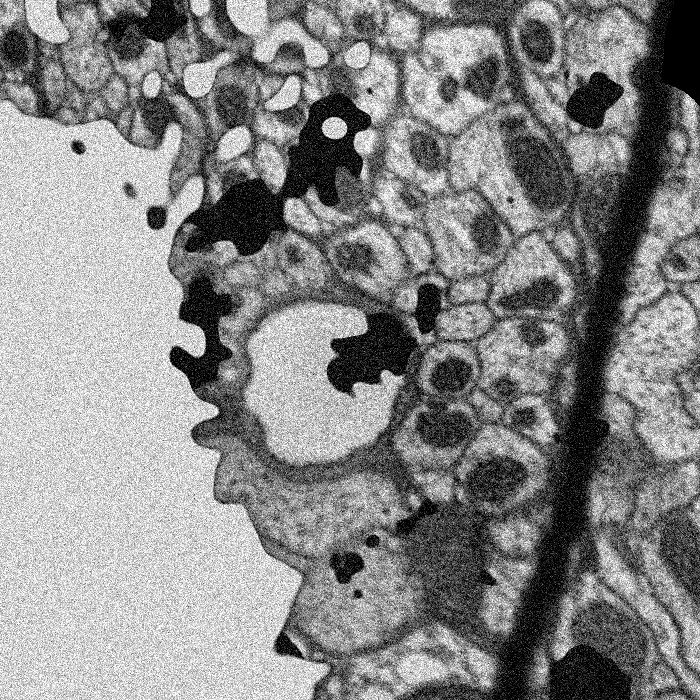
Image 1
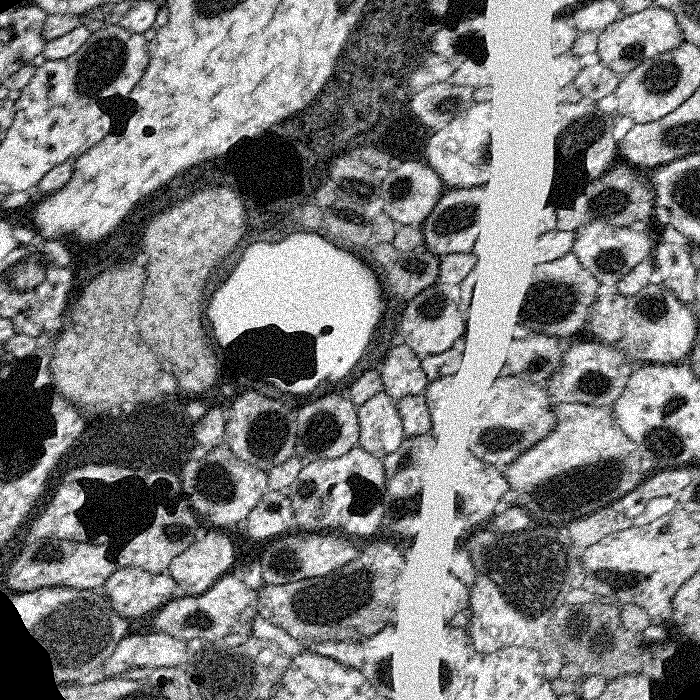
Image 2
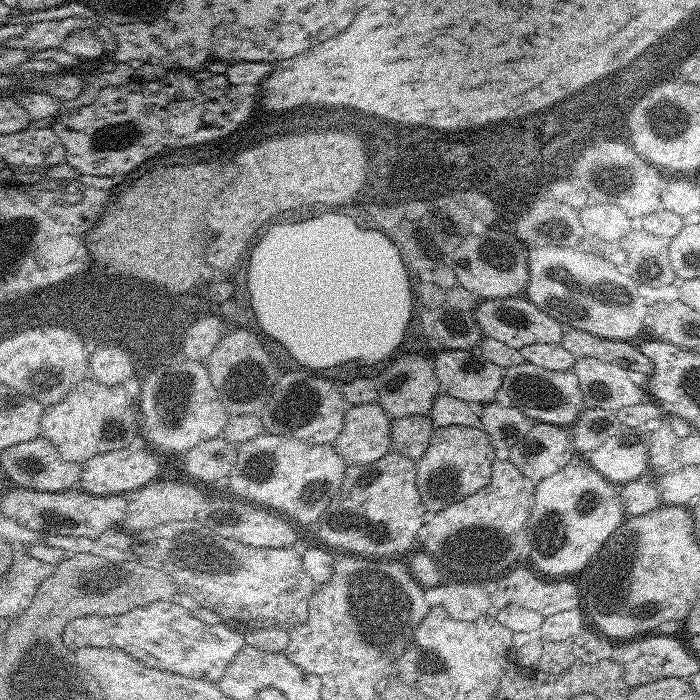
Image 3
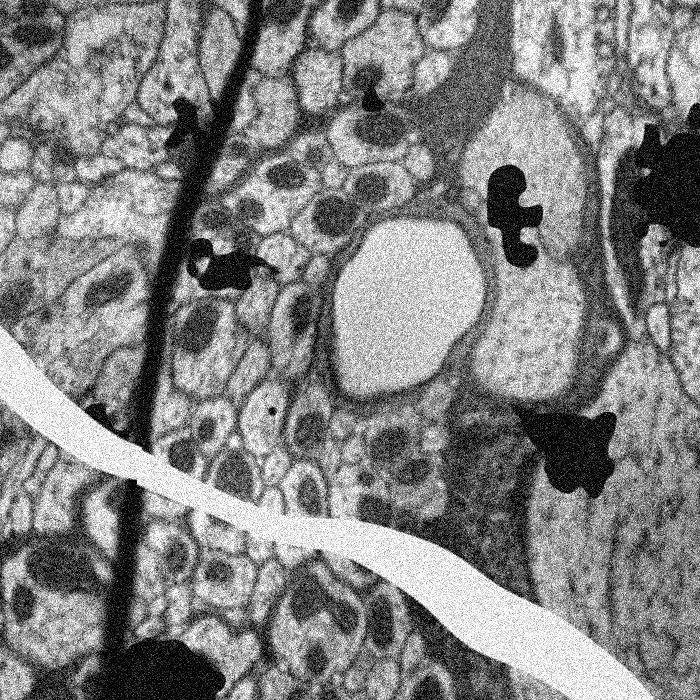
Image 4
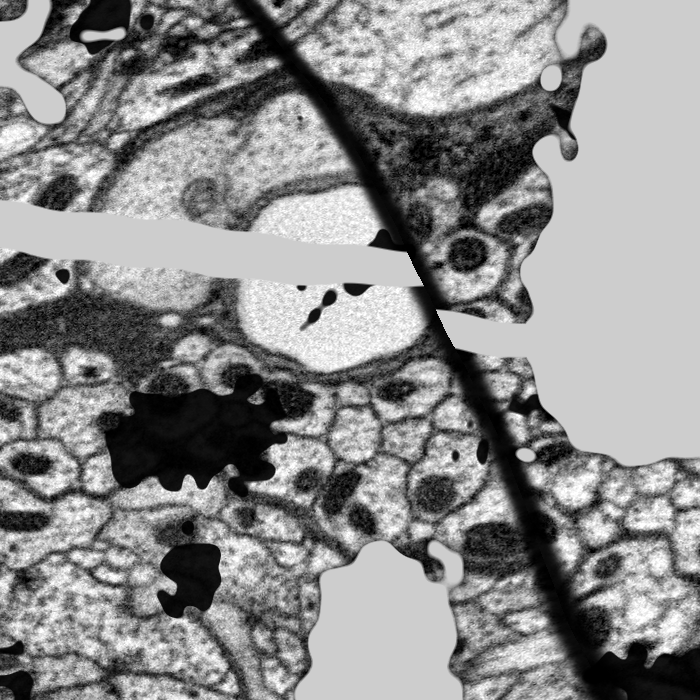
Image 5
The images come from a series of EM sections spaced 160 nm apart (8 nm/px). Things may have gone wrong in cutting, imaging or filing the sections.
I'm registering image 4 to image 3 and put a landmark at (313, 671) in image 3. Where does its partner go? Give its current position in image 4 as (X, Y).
(137, 183)

